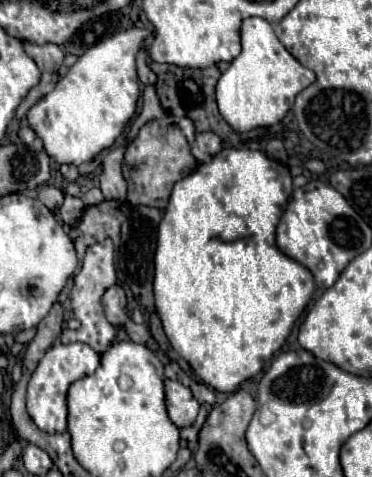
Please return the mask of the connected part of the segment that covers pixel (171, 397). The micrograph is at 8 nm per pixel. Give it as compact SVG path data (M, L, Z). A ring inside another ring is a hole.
M164 379L166 387L166 409L170 415L170 421L176 427L190 427L198 415L198 401L190 393L188 387L184 387L180 381Z

